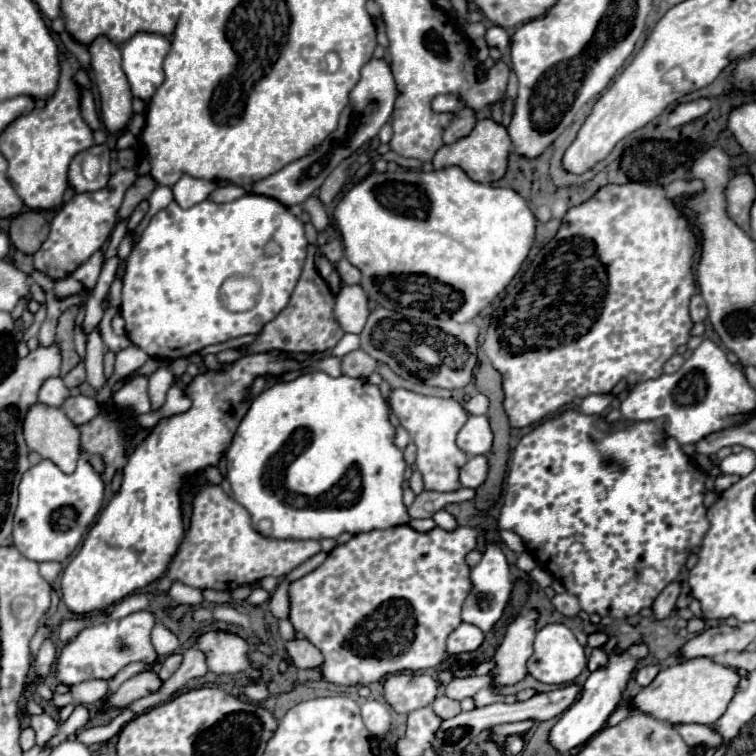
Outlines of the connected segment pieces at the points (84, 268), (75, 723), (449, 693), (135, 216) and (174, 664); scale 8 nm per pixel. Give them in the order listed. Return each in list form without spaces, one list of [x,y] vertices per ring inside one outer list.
[[[96,251],[88,261],[84,261],[84,265],[80,265],[80,267],[72,273],[72,277],[78,279],[78,281],[82,281],[86,289],[92,289],[92,287],[96,285],[96,279],[98,279],[98,275],[100,275],[102,265],[104,265],[104,257],[102,257],[100,251]]]
[[[76,705],[76,709],[74,709],[74,713],[70,715],[70,719],[60,727],[60,731],[46,743],[46,747],[50,749],[50,747],[56,747],[56,745],[60,745],[62,741],[66,741],[70,735],[74,735],[78,729],[82,729],[86,725],[86,707],[82,707],[82,705]]]
[[[456,677],[446,685],[446,697],[462,701],[466,697],[472,697],[480,687],[484,687],[484,683],[480,683],[478,677]]]
[[[142,201],[136,209],[134,209],[134,213],[130,215],[130,221],[128,221],[128,229],[134,229],[142,219],[144,219],[144,215],[148,213],[148,201]]]
[[[176,653],[170,655],[170,657],[164,661],[162,669],[160,669],[160,677],[162,677],[162,679],[168,679],[168,677],[178,669],[180,661],[182,661],[182,655],[176,655]]]

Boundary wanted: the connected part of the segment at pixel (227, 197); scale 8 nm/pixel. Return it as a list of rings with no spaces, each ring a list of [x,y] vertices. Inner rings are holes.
[[[224,185],[224,187],[216,187],[212,193],[210,193],[210,201],[216,201],[216,203],[226,203],[226,201],[234,201],[238,197],[242,197],[246,191],[240,187],[240,185]]]

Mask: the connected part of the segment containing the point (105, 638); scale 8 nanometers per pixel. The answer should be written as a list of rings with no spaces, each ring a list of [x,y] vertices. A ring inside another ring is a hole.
[[[138,611],[124,619],[110,619],[98,625],[90,625],[82,629],[68,645],[60,651],[56,659],[56,679],[68,687],[88,681],[88,679],[112,679],[120,669],[130,663],[142,661],[144,665],[154,665],[158,661],[158,653],[152,645],[152,629],[156,625],[156,617],[150,611]]]

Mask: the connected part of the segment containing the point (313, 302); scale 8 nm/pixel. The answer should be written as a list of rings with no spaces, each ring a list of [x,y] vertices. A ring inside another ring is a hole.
[[[308,245],[308,255],[304,263],[304,271],[300,275],[300,281],[292,293],[290,303],[280,311],[280,315],[270,321],[252,343],[248,343],[244,349],[226,349],[228,353],[236,353],[236,361],[248,353],[272,353],[272,351],[282,351],[282,353],[322,353],[328,349],[334,349],[338,341],[342,339],[342,329],[334,321],[332,307],[334,307],[334,295],[328,287],[328,283],[322,279],[314,265],[318,247]]]

